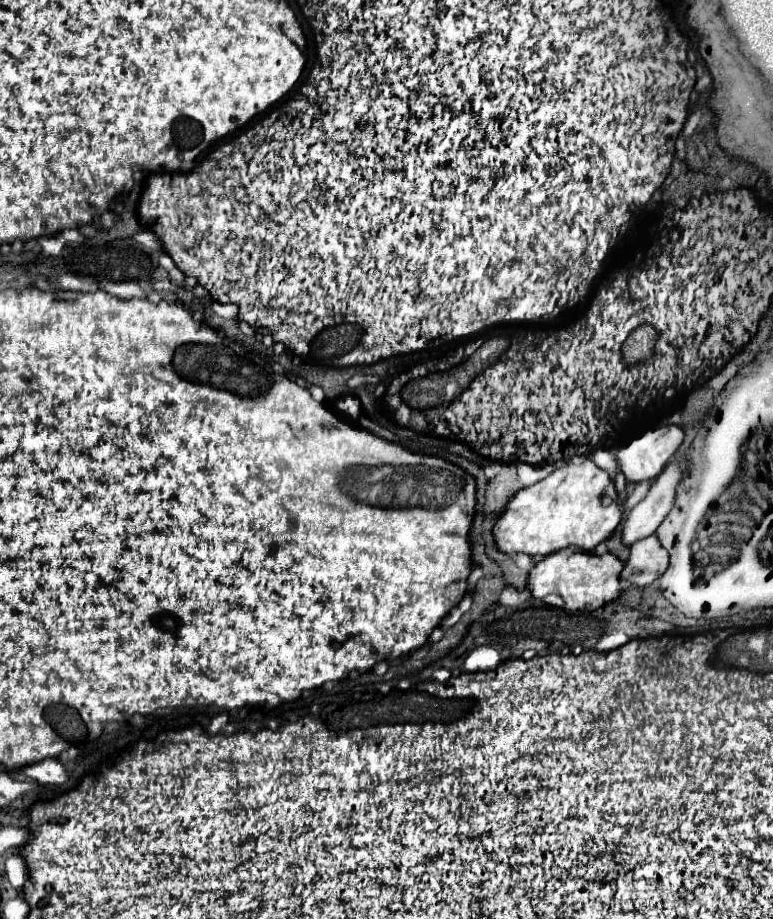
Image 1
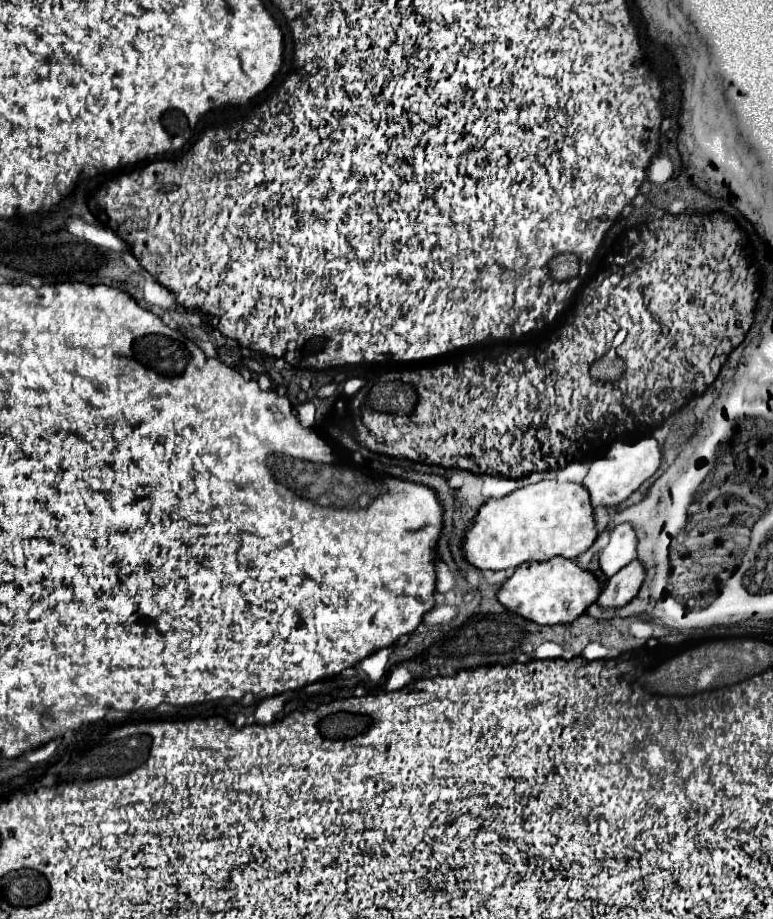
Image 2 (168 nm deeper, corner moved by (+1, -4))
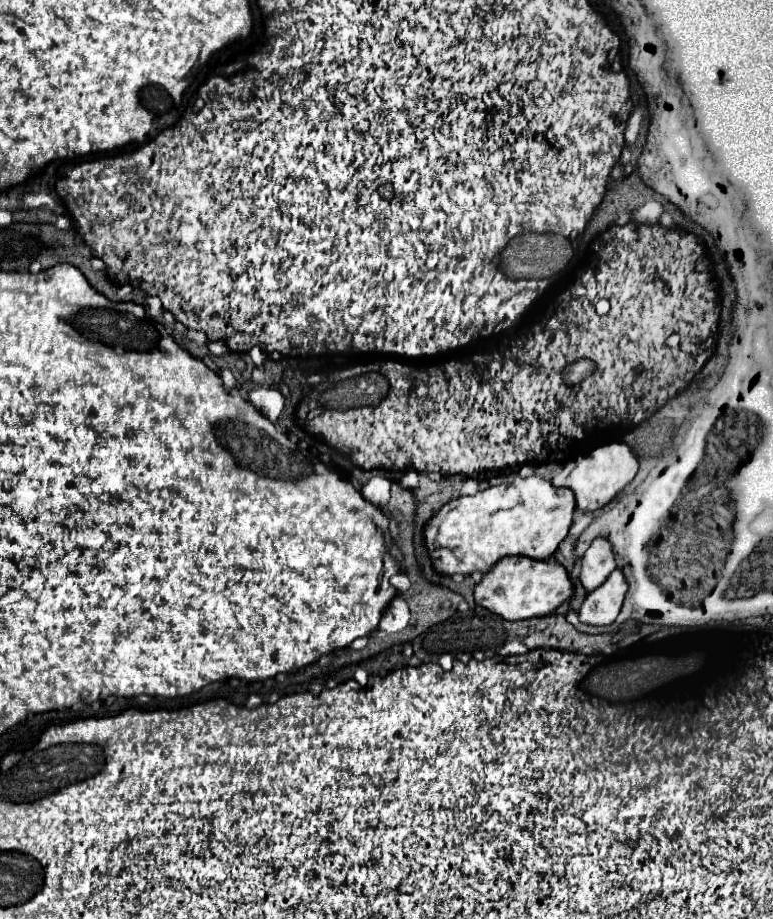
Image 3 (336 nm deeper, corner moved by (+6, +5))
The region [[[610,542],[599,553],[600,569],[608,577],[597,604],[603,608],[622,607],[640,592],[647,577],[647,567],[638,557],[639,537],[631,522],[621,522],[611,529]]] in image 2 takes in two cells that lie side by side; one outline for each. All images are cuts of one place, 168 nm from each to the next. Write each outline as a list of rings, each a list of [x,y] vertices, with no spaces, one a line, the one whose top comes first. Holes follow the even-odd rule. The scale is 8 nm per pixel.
[[[621,522],[611,529],[610,542],[599,553],[600,569],[609,578],[638,557],[639,537],[631,522]]]
[[[636,557],[630,564],[608,578],[597,598],[597,604],[605,609],[625,606],[640,592],[646,577],[647,567]]]

